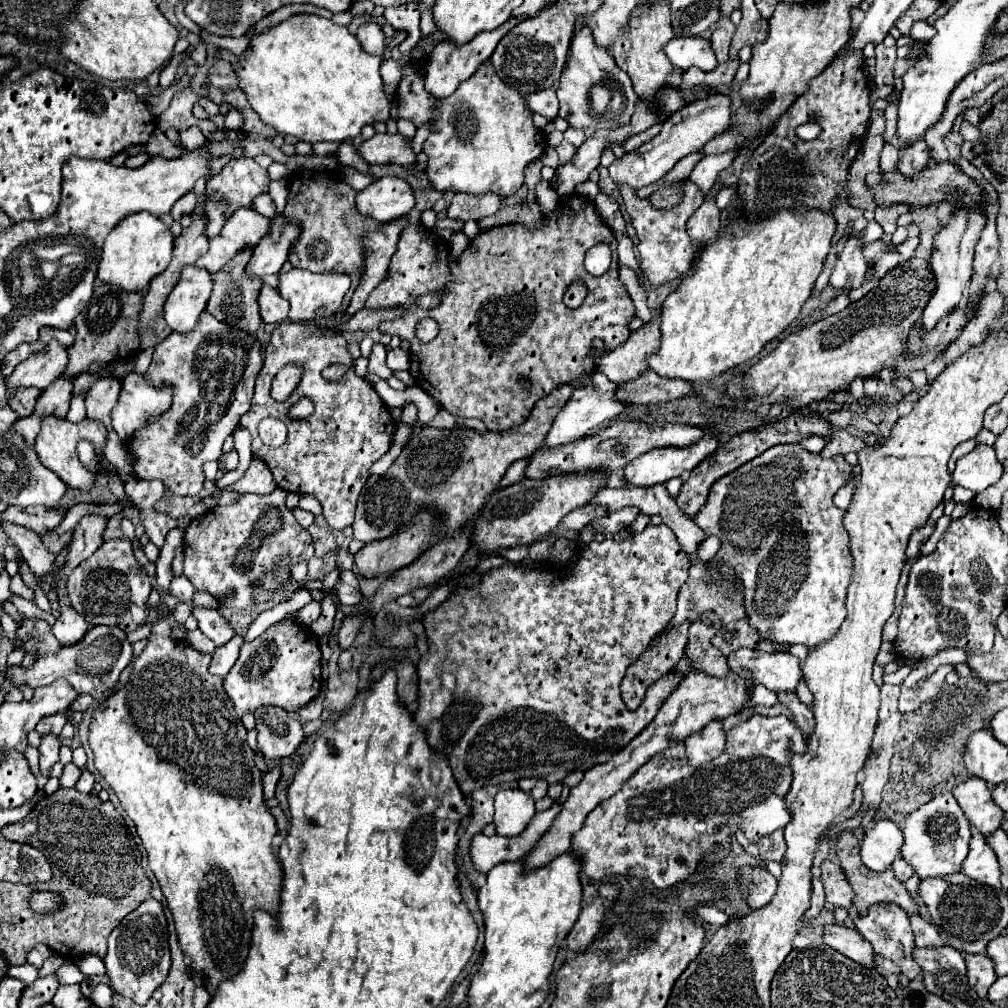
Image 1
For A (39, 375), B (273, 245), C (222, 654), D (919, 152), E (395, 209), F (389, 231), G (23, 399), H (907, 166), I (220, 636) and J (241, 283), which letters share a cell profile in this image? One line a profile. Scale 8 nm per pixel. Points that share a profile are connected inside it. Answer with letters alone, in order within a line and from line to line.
A
B
C
D H
E
F
G
I
J

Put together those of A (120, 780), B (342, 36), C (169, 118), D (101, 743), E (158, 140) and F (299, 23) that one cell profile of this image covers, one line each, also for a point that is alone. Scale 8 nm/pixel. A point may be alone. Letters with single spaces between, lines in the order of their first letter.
A D
B F
C
E

